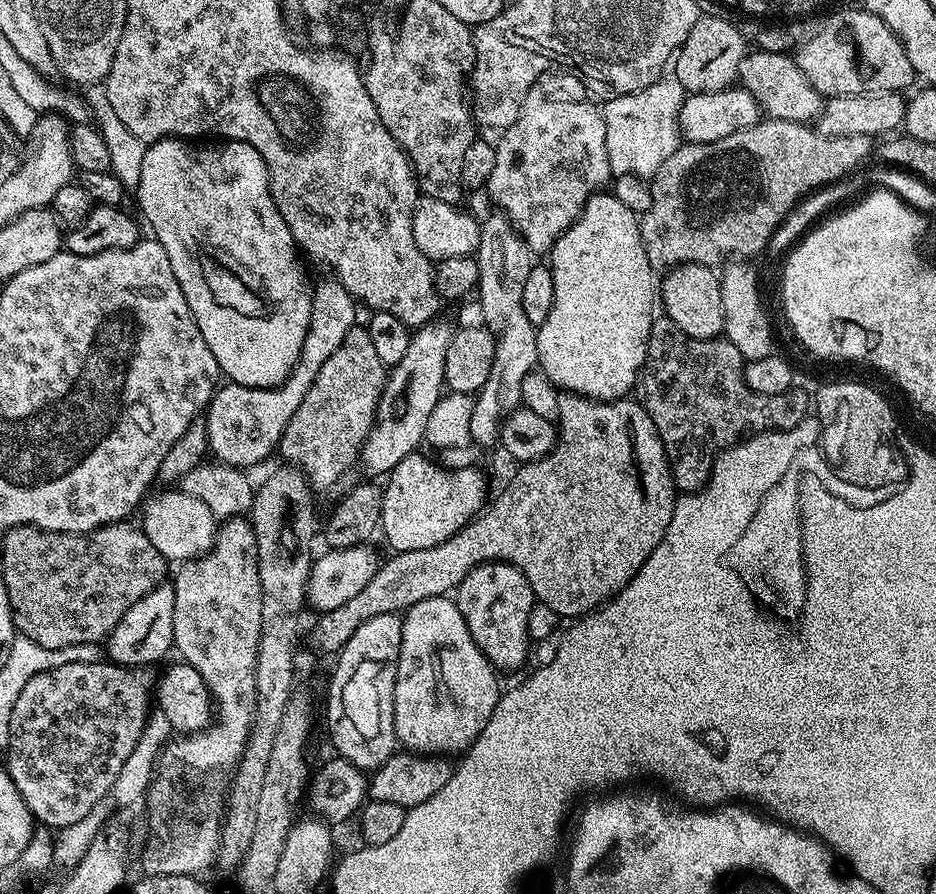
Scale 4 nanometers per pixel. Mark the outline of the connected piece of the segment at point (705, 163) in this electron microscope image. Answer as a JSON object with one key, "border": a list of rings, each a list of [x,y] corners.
{"border":[[[762,118],[754,126],[746,130],[738,130],[730,134],[730,138],[722,138],[713,144],[690,144],[681,143],[680,147],[658,166],[658,170],[650,177],[652,185],[652,201],[650,210],[646,210],[643,216],[639,217],[640,237],[646,250],[646,258],[652,263],[653,269],[669,270],[676,267],[677,264],[707,264],[716,266],[723,256],[732,256],[728,258],[742,258],[738,256],[756,256],[765,251],[768,246],[768,240],[774,234],[774,230],[790,215],[792,208],[799,204],[809,193],[816,189],[824,188],[836,180],[843,180],[849,174],[855,173],[856,167],[874,152],[874,140],[871,136],[823,136],[821,132],[813,130],[807,123],[799,124],[789,120],[774,120],[771,118]]]}

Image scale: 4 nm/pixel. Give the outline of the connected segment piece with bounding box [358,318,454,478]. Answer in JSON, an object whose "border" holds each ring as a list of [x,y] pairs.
{"border":[[[443,318],[422,325],[412,332],[410,346],[406,346],[402,362],[391,365],[376,407],[376,420],[360,448],[358,464],[361,469],[364,467],[368,475],[365,477],[380,478],[392,472],[402,458],[424,444],[426,422],[430,422],[430,413],[434,411],[434,406],[438,406],[445,391],[446,346],[450,346],[453,331],[453,325],[448,325]]]}

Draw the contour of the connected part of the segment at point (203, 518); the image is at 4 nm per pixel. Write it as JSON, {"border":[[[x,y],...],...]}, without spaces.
{"border":[[[182,490],[160,491],[164,492],[158,493],[157,496],[149,495],[142,504],[142,512],[144,508],[142,527],[146,538],[154,542],[154,550],[158,550],[158,554],[162,554],[169,562],[195,560],[196,557],[203,556],[212,547],[212,539],[216,536],[217,517],[212,515],[206,502]]]}

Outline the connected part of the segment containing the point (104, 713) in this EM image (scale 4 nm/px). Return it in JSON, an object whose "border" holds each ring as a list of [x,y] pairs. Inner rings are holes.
{"border":[[[74,662],[34,674],[26,682],[22,694],[18,694],[18,702],[14,702],[14,714],[10,714],[6,771],[18,794],[22,794],[22,802],[31,810],[33,821],[41,820],[48,830],[74,826],[74,822],[82,822],[97,802],[108,795],[114,778],[122,774],[126,758],[134,754],[134,746],[138,746],[138,738],[148,723],[150,697],[154,692],[154,676],[148,672],[151,671],[140,666],[111,662]]]}

